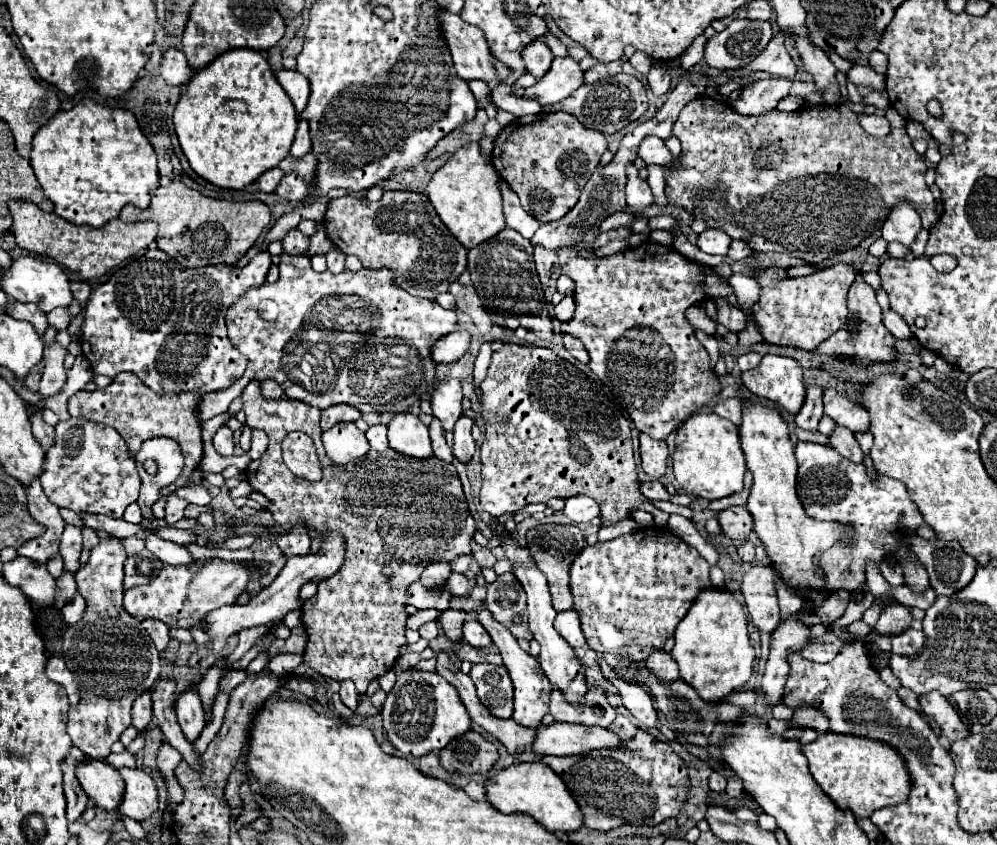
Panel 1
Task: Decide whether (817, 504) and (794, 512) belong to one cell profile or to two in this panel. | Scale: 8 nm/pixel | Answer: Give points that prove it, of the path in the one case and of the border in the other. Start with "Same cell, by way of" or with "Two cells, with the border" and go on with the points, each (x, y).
Two cells, with the border (797, 470), (796, 491), (800, 503), (804, 506), (806, 515), (818, 521), (833, 521), (851, 525)

